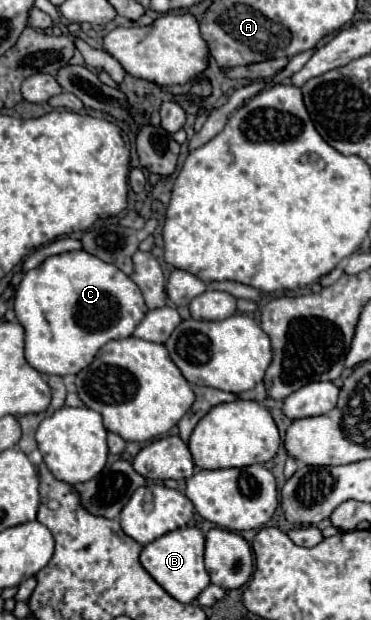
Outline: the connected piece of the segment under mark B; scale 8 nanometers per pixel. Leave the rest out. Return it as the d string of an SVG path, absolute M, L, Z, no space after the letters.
M197 527L175 529L143 547L141 565L173 599L181 603L193 603L199 591L203 591L203 587L211 583L203 565L203 547L205 537Z

